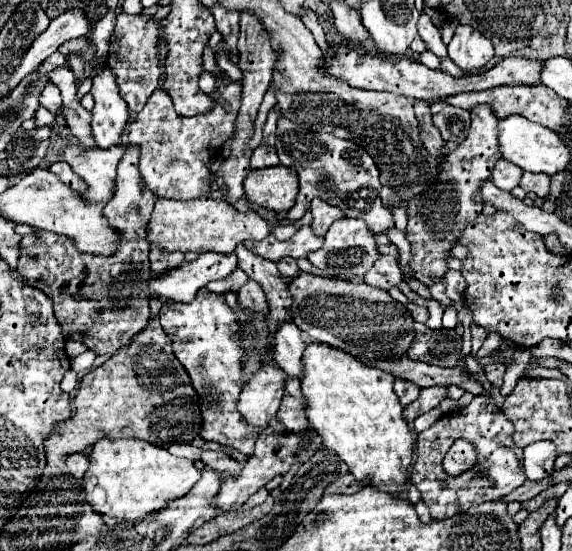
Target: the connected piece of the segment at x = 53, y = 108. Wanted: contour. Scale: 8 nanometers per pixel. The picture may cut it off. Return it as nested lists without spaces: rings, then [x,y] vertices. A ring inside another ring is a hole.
[[[48,83],[40,95],[40,105],[44,105],[50,113],[58,113],[62,109],[62,97],[60,97],[60,91],[56,85]]]

